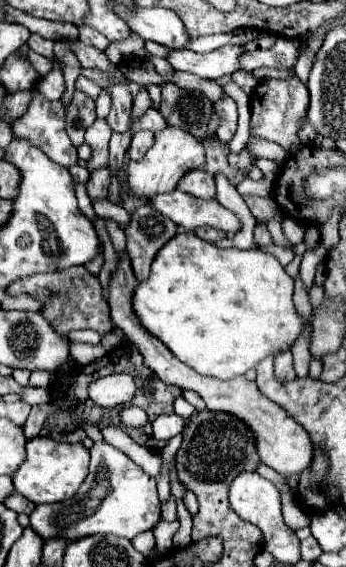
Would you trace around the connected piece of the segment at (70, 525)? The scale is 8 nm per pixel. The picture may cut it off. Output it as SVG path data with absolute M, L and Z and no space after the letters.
M99 440L91 446L89 474L79 492L65 502L39 504L29 518L31 528L41 538L65 536L75 540L89 534L113 534L131 540L137 534L155 528L155 524L161 520L161 500L157 496L155 478L145 474L143 468L121 450L105 440Z

